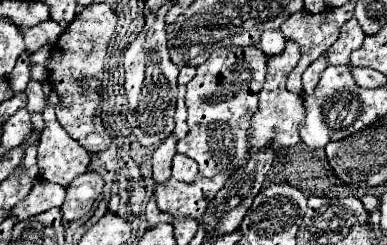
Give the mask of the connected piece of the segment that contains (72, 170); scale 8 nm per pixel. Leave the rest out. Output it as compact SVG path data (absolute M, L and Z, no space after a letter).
M46 106L42 116L46 128L38 144L40 176L48 182L68 186L76 176L88 170L90 154L76 140L72 140L66 130L58 124L52 106Z

